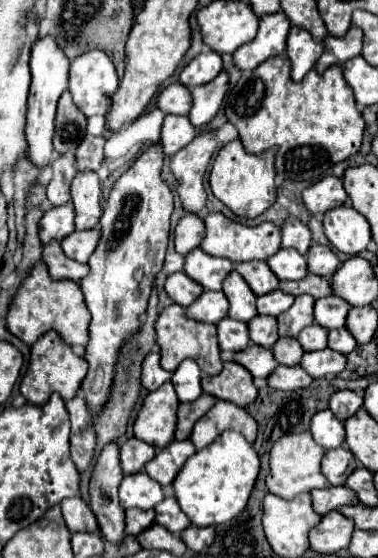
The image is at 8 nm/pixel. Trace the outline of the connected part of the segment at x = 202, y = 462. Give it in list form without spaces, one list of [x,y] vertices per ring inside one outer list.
[[[225,431],[211,445],[187,459],[173,481],[173,489],[183,513],[191,519],[191,523],[197,527],[215,527],[231,521],[245,509],[257,475],[259,457],[251,443],[247,443],[247,439],[243,439],[243,435],[237,431]]]

